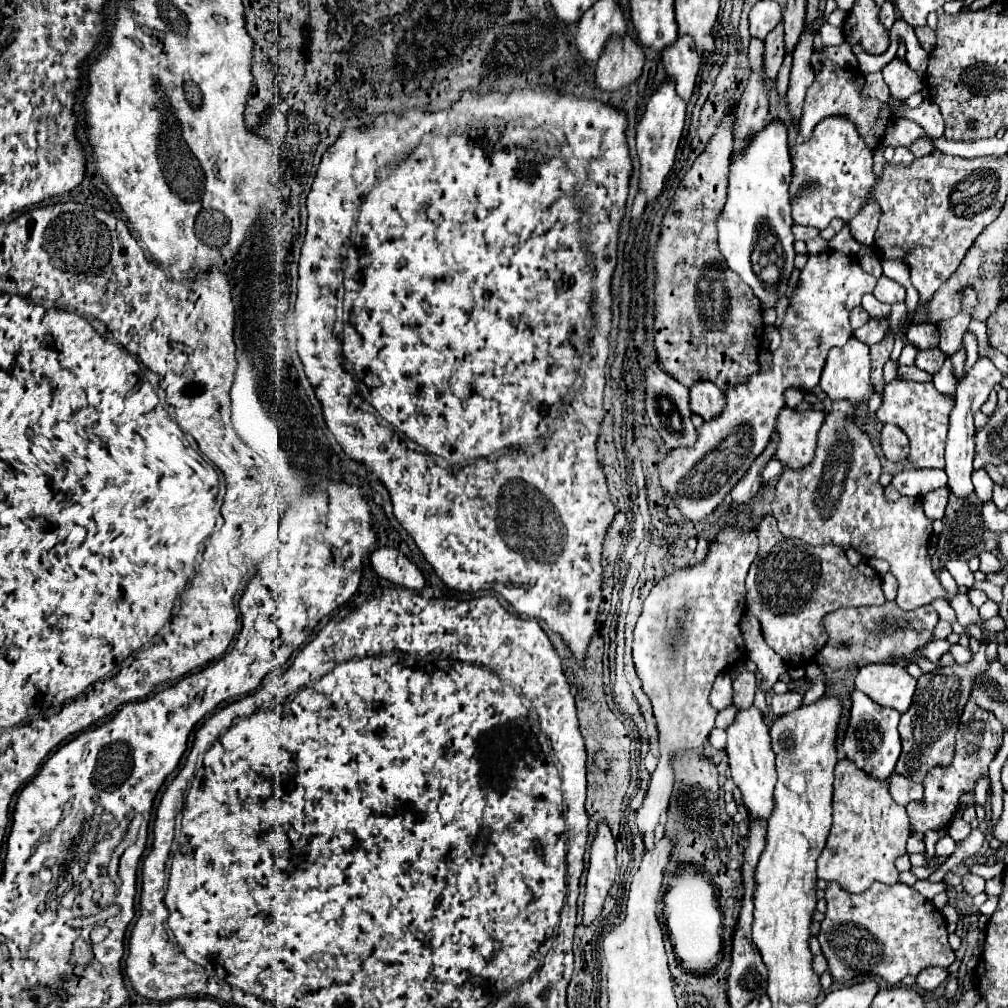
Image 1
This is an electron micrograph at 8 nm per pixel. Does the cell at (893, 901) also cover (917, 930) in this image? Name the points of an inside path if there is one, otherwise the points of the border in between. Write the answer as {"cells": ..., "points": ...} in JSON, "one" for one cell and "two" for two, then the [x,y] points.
{"cells":"one","points":[[907,924]]}

